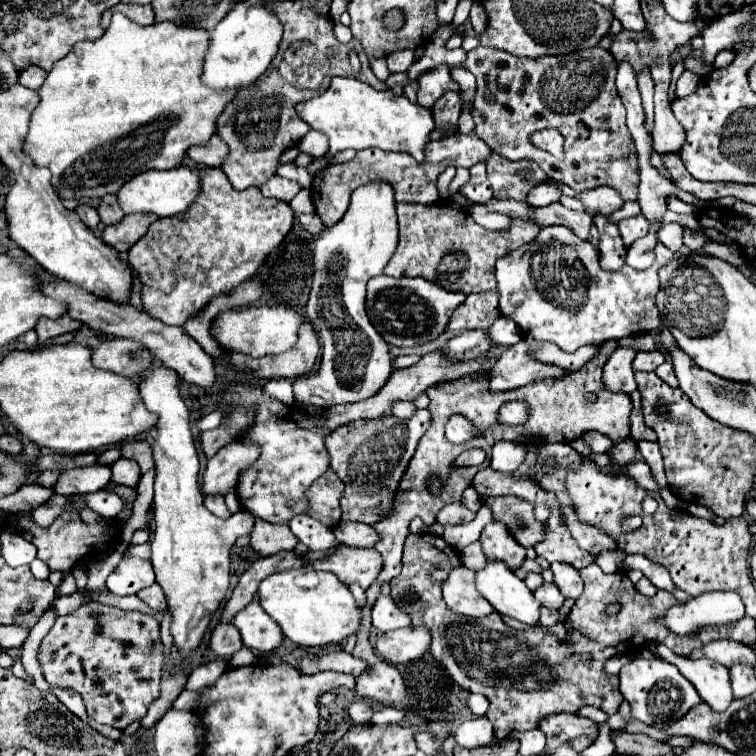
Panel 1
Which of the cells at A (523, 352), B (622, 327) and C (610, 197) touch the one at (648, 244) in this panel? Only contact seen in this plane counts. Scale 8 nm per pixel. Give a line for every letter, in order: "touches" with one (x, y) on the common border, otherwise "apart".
A: apart
B: touches (650, 266)
C: apart

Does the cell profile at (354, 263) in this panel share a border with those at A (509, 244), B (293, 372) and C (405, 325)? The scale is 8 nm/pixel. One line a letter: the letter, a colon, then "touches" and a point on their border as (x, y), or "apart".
A: touches (397, 237)
B: touches (317, 334)
C: touches (367, 313)

